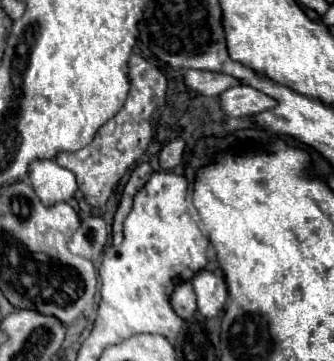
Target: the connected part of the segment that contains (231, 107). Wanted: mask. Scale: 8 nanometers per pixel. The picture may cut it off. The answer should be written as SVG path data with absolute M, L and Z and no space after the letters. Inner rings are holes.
M232 86L226 92L220 94L220 108L228 114L228 116L252 116L258 112L264 112L268 108L272 108L276 102L262 94L260 90L252 88L252 86Z

